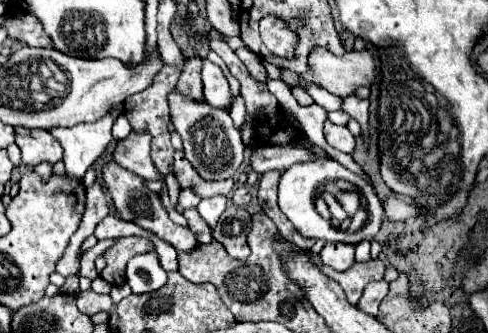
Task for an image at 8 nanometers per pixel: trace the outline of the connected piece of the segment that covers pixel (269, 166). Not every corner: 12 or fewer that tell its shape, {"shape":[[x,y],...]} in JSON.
{"shape":[[267,146],[251,154],[251,168],[265,170],[287,170],[295,162],[315,160],[301,148]]}

